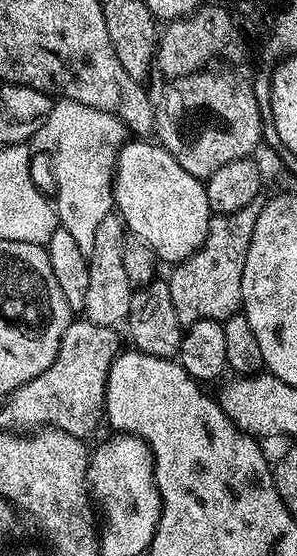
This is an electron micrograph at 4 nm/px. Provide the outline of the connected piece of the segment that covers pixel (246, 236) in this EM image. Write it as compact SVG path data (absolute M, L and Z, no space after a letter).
M253 202L244 205L244 209L236 209L236 213L214 215L202 248L171 270L174 272L168 275L168 282L172 289L172 305L176 305L176 317L180 317L183 328L192 326L196 321L225 321L228 317L239 314L244 261L248 257L248 245L252 241L252 229L256 229L259 210L259 204Z

